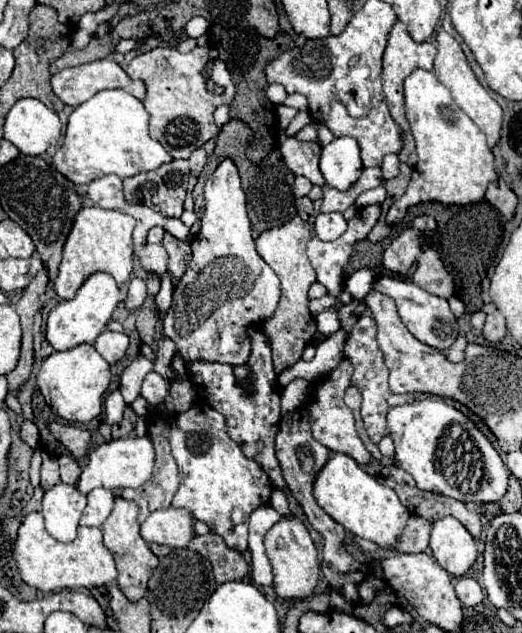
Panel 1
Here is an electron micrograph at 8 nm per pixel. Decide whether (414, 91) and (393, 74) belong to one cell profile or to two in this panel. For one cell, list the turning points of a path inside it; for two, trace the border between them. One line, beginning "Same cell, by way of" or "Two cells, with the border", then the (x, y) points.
Two cells, with the border (413, 168), (417, 164), (418, 155), (411, 126), (406, 116), (404, 82), (419, 67), (427, 69), (427, 71), (433, 69)

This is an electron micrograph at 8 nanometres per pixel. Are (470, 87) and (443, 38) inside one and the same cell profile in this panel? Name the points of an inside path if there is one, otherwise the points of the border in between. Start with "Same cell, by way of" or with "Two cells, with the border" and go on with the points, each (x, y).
Same cell, by way of (449, 67)

